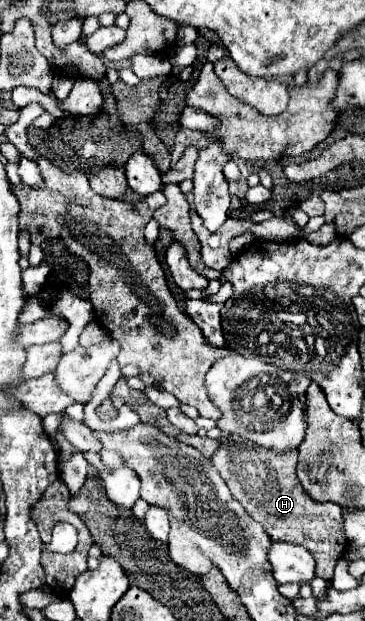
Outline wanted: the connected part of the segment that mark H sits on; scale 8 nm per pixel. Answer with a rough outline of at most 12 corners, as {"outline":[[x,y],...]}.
{"outline":[[222,436],[212,464],[276,542],[332,580],[348,548],[342,510],[296,478],[296,450]]}

